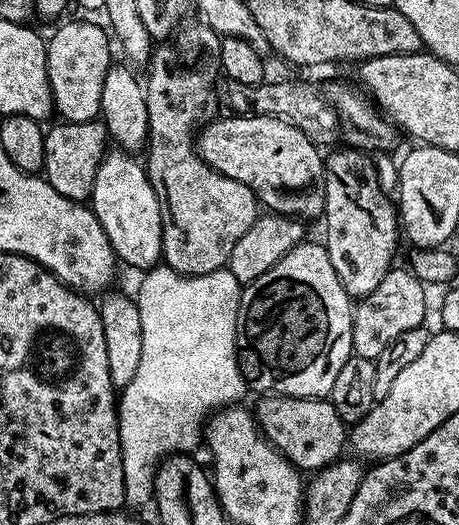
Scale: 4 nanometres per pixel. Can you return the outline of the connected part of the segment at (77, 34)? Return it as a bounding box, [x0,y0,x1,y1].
[46,21,114,121]

